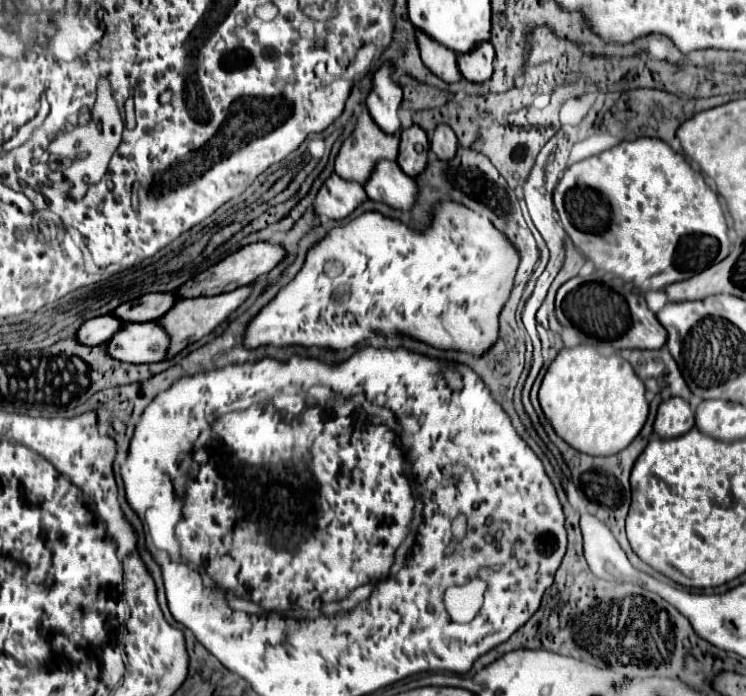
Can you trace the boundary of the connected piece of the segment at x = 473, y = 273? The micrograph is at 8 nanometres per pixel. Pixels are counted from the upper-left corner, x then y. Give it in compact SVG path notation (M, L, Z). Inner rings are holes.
M439 202L439 206L431 208L431 222L425 230L413 230L411 226L405 226L401 220L393 220L387 218L379 212L363 212L361 216L331 228L325 238L321 238L315 246L309 248L303 268L297 272L297 276L283 286L277 296L259 310L259 314L255 318L249 320L245 334L243 334L243 348L247 350L255 350L259 346L275 346L275 348L283 348L283 346L317 346L317 348L331 348L335 352L351 348L359 342L363 342L369 334L379 334L383 338L389 338L393 334L403 334L403 336L411 336L415 340L421 340L433 348L439 350L457 350L457 352L465 352L465 354L483 354L483 350L489 350L491 346L495 346L497 338L499 338L499 314L511 294L511 286L513 286L513 278L519 266L519 252L515 250L513 242L501 232L495 230L495 226L491 226L491 222L487 222L487 218L483 218L481 214L475 214L475 210L467 210L467 206L459 206L457 202ZM327 264L329 268L335 268L335 278L327 272ZM341 290L343 290L343 316L339 316L337 312L341 312Z

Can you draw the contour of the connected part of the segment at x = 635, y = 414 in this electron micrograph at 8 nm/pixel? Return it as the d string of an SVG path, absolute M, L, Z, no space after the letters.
M587 344L575 348L563 348L557 354L557 358L551 362L541 382L539 404L559 438L563 438L571 448L591 456L611 456L627 448L627 444L641 432L649 414L649 404L645 400L645 386L631 370L631 364L619 358L617 354L603 356Z

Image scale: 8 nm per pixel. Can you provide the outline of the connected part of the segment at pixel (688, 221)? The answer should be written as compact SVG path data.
M657 138L625 140L611 150L571 164L555 186L553 200L565 232L583 256L591 260L595 268L613 272L643 292L663 290L667 284L687 280L729 254L727 224L717 194L711 192L703 176L695 172L681 154Z

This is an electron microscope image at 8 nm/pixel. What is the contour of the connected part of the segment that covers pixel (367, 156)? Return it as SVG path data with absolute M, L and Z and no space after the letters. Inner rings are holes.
M363 108L357 114L357 122L355 122L355 130L349 138L343 140L339 154L335 158L335 172L347 180L355 180L359 184L365 184L365 180L369 178L369 174L373 172L373 166L377 160L387 158L387 160L395 160L399 152L399 136L395 134L387 134L383 130L379 130L379 126L373 122L373 118L369 116L367 108Z

